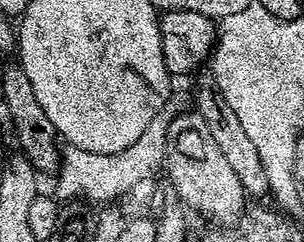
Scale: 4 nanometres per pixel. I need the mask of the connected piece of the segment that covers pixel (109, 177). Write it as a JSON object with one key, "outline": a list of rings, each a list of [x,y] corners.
{"outline":[[[173,99],[158,114],[154,114],[154,122],[146,126],[146,131],[131,146],[126,146],[126,150],[118,150],[118,154],[94,154],[90,150],[65,147],[60,158],[60,167],[54,176],[55,199],[64,202],[74,199],[75,196],[84,195],[88,200],[116,202],[119,196],[126,195],[131,188],[144,183],[147,185],[165,167],[170,122],[186,108],[182,101],[175,100]]]}

